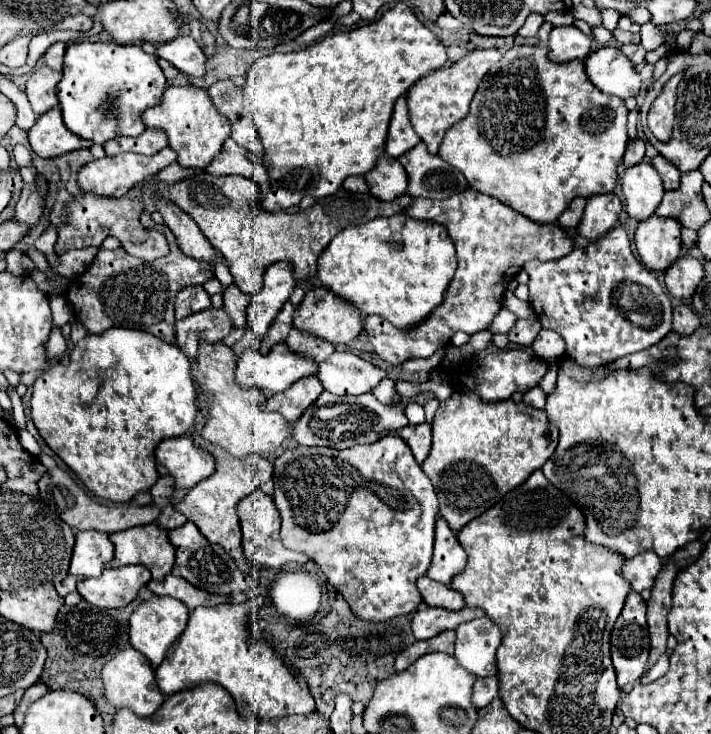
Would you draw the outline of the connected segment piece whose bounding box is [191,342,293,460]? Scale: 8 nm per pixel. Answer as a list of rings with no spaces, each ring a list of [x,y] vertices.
[[[203,342],[199,346],[199,356],[197,360],[191,364],[193,366],[193,376],[195,376],[195,384],[197,384],[197,392],[199,392],[199,400],[203,394],[203,388],[207,388],[209,396],[211,396],[211,414],[207,418],[207,424],[203,428],[203,438],[211,444],[221,446],[223,450],[227,450],[231,456],[243,460],[249,454],[273,454],[277,452],[289,438],[291,438],[291,422],[287,422],[283,416],[279,416],[277,412],[265,412],[257,408],[257,390],[243,390],[235,384],[235,352],[231,348],[227,348],[225,344],[207,344]]]

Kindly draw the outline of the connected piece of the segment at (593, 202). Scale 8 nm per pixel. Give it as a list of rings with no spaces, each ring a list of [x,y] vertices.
[[[615,192],[589,196],[585,216],[577,232],[589,240],[597,240],[615,226],[615,222],[619,220],[619,212],[621,212],[621,198]]]

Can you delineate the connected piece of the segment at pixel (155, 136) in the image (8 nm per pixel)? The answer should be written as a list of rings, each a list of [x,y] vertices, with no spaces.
[[[145,130],[141,136],[137,138],[115,138],[115,140],[109,140],[105,144],[105,154],[107,156],[115,156],[119,152],[137,152],[137,154],[147,154],[147,156],[153,156],[155,152],[163,150],[167,146],[167,134],[161,132],[161,130]]]

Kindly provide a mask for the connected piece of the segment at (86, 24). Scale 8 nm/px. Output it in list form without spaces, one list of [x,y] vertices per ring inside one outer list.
[[[69,16],[67,20],[61,20],[55,24],[55,30],[73,30],[73,32],[87,32],[93,26],[93,18],[89,16]]]

